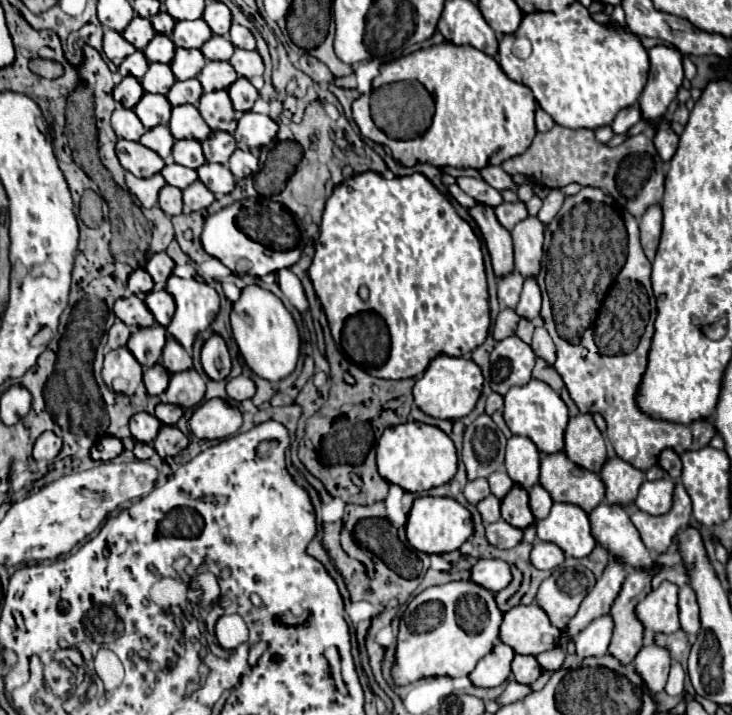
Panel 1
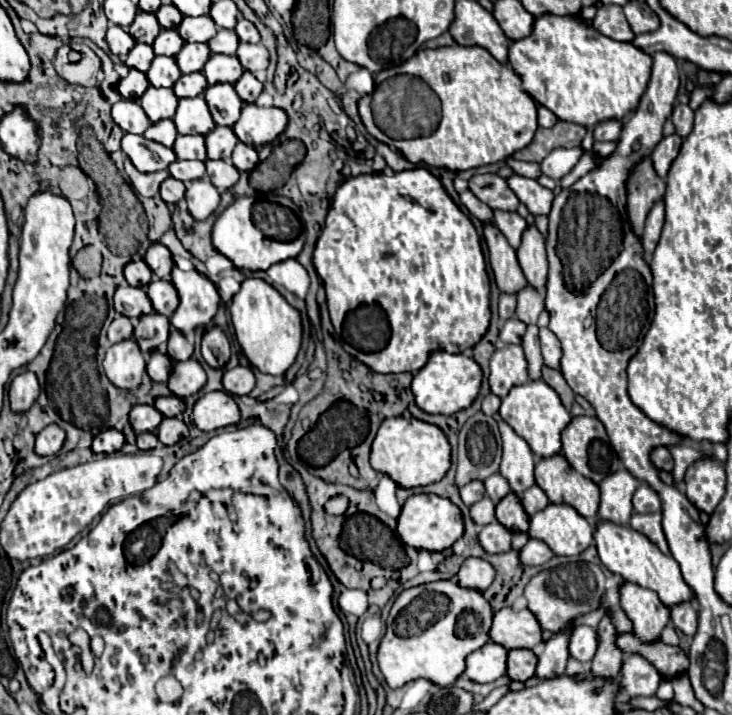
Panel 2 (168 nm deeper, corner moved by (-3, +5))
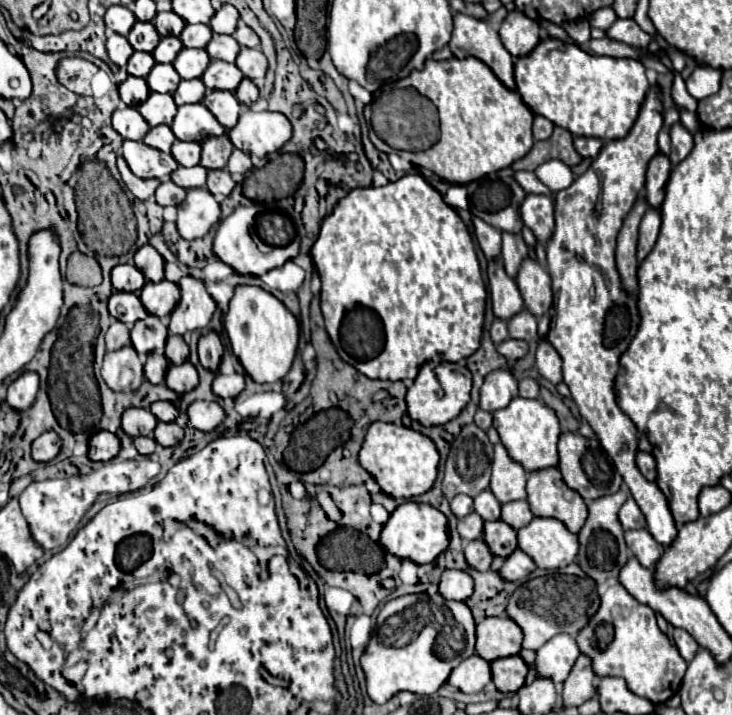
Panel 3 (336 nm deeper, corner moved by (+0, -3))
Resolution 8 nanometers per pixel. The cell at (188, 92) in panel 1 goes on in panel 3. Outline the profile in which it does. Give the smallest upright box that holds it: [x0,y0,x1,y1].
[173,78,205,106]

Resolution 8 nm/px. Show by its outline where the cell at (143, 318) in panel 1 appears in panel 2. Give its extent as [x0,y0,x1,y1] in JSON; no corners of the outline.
[114,286,152,318]

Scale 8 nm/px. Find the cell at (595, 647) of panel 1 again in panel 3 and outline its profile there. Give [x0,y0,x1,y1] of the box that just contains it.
[537,634,579,682]

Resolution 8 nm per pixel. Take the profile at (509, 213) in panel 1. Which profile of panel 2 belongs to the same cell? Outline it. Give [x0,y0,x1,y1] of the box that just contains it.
[494,210,526,248]

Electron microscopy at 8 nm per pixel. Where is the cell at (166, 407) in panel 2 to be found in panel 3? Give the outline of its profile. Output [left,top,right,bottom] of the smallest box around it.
[151,402,179,422]

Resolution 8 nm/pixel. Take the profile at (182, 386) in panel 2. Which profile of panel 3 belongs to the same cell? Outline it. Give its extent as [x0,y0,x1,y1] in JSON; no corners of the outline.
[165,362,199,396]

